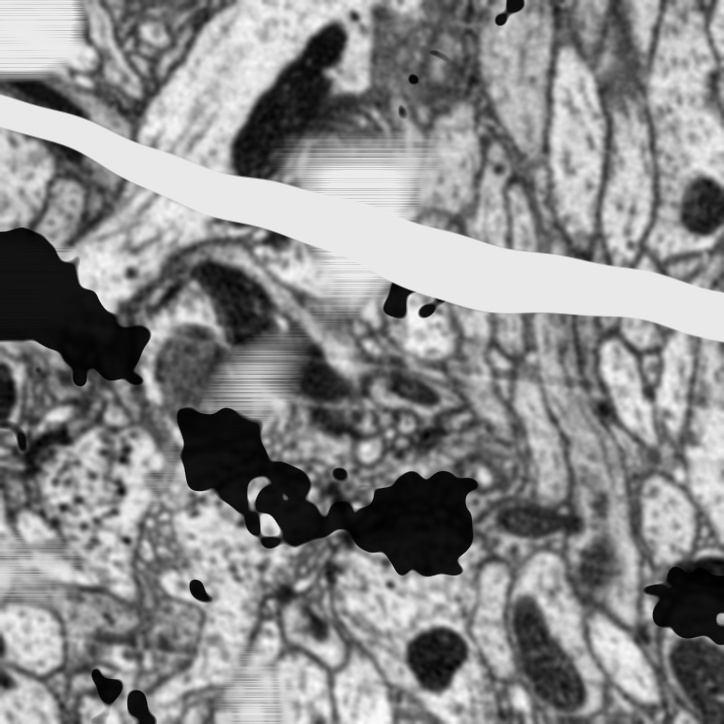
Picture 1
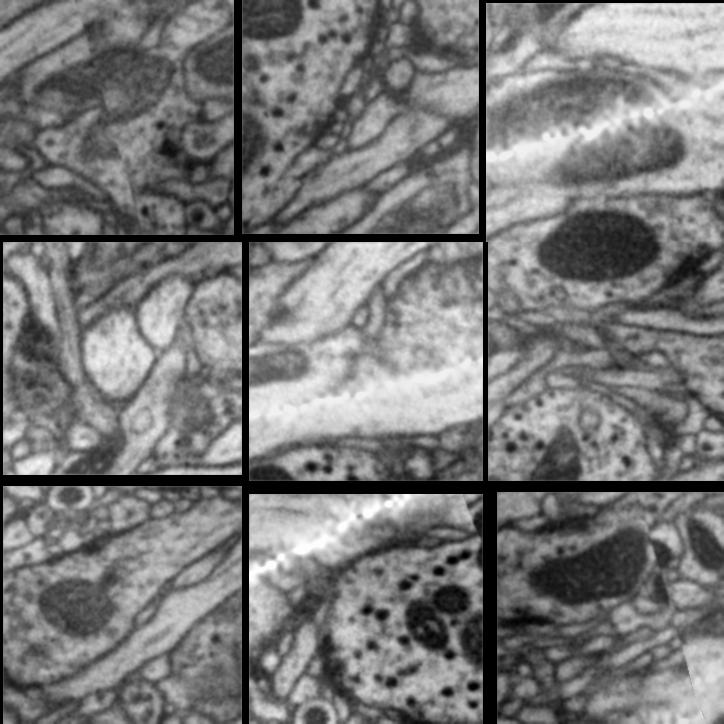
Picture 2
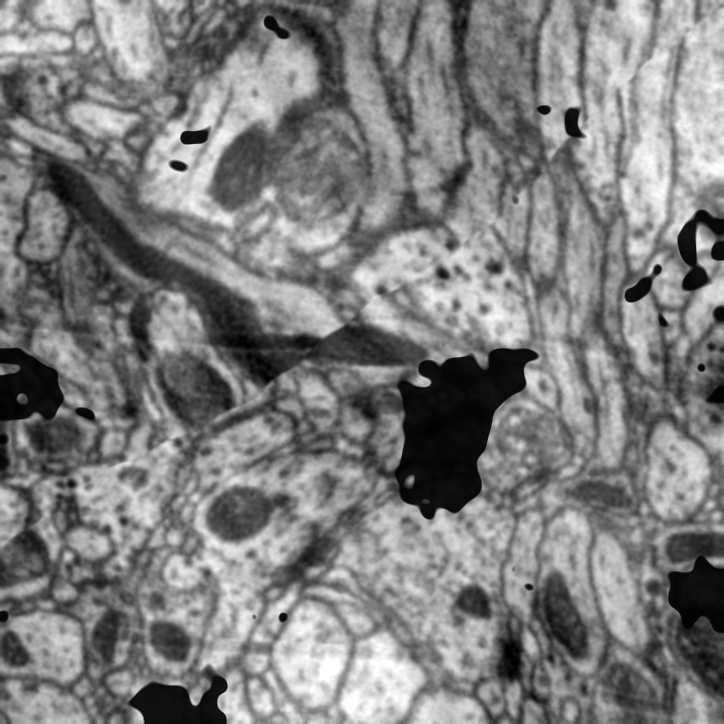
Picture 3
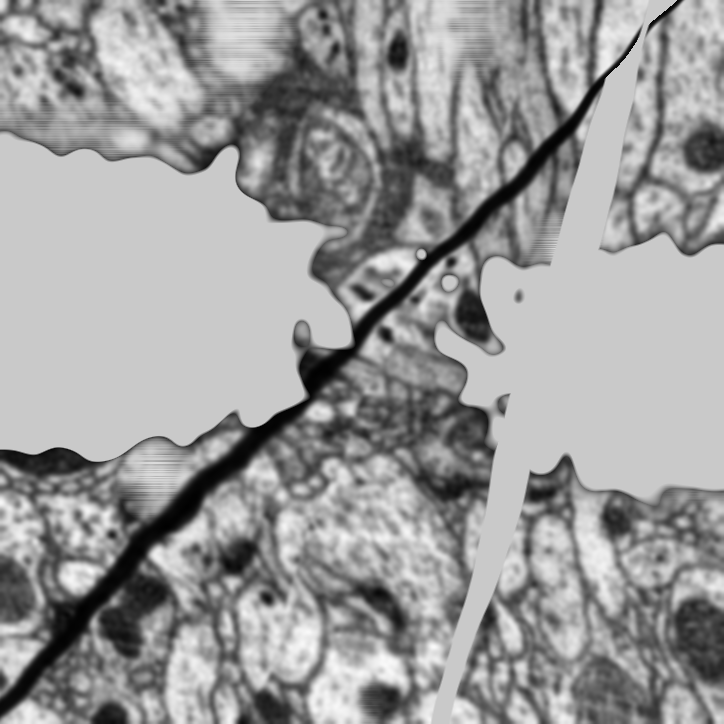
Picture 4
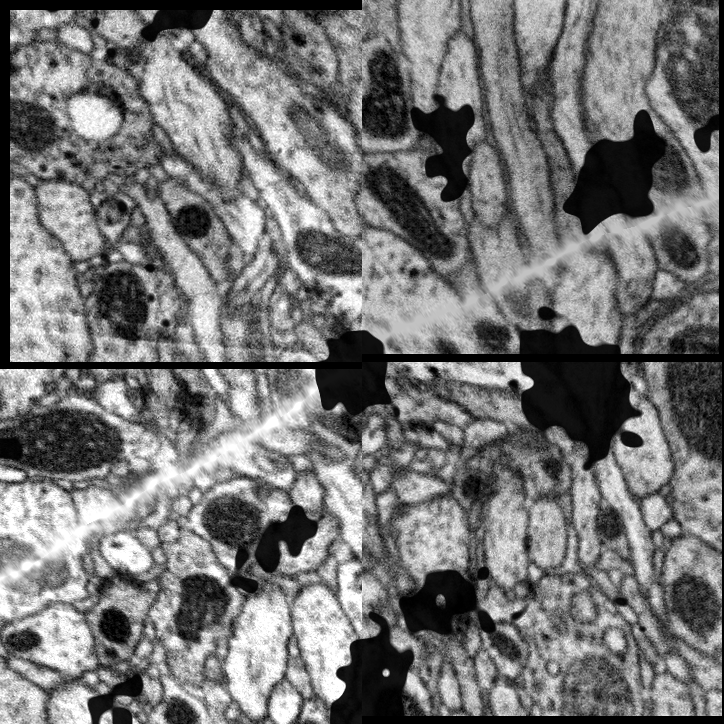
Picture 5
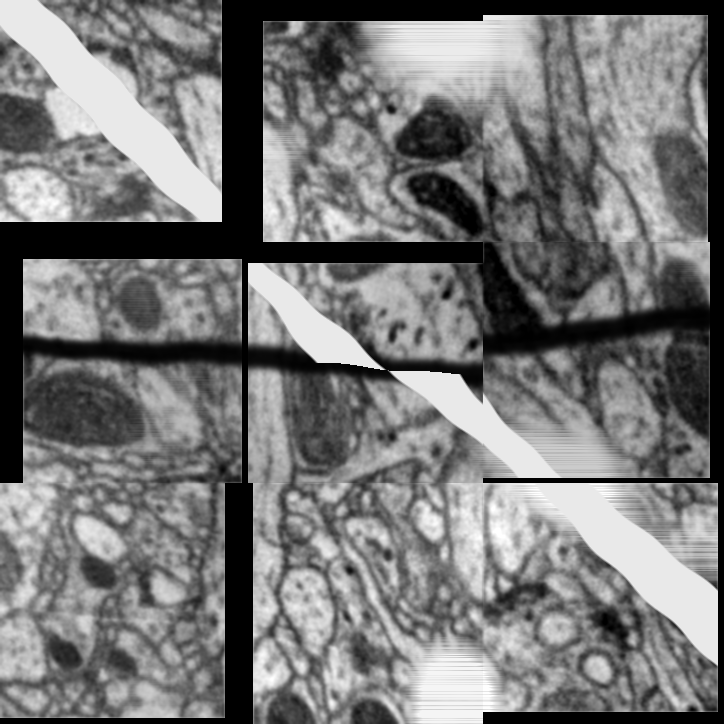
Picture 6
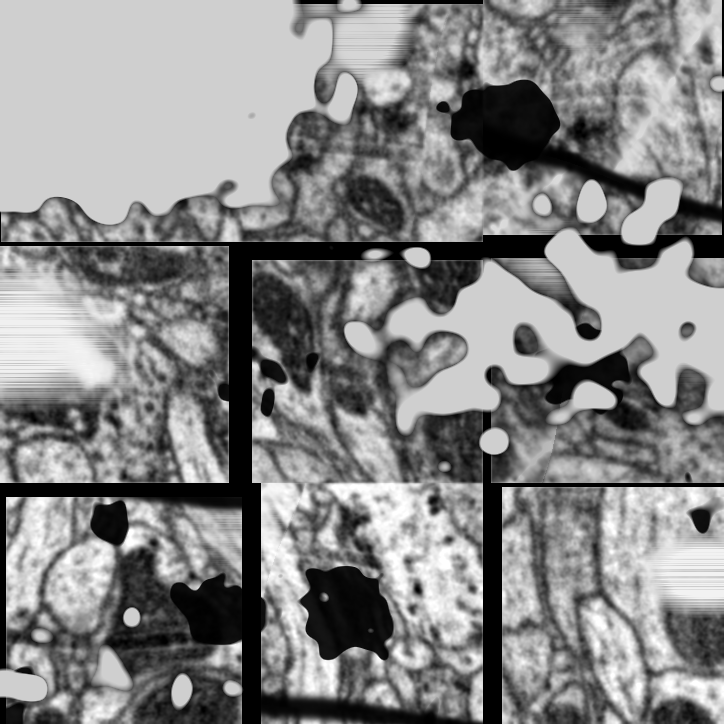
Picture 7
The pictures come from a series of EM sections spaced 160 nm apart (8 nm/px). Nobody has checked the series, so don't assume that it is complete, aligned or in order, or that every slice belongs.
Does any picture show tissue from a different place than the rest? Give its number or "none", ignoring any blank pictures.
2

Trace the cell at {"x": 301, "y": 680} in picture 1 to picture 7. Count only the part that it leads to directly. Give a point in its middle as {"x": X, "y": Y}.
{"x": 78, "y": 580}

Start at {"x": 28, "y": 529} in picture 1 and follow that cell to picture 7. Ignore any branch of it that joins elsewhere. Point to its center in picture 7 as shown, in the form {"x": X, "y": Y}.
{"x": 386, "y": 86}

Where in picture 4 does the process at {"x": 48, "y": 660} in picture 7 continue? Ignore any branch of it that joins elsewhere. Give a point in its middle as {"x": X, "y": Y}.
{"x": 227, "y": 707}

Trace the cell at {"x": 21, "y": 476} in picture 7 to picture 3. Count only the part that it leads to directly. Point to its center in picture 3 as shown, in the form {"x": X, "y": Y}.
{"x": 49, "y": 226}

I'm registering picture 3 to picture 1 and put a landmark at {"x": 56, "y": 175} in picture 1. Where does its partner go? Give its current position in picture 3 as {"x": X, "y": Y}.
{"x": 39, "y": 191}

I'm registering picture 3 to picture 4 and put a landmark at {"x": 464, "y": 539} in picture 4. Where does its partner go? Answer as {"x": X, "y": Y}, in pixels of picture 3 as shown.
{"x": 508, "y": 543}

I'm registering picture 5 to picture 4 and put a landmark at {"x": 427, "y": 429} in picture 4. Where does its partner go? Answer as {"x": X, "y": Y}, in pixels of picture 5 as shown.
{"x": 466, "y": 446}

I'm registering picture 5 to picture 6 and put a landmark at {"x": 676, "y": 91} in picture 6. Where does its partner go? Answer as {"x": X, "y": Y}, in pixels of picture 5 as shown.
{"x": 640, "y": 72}

